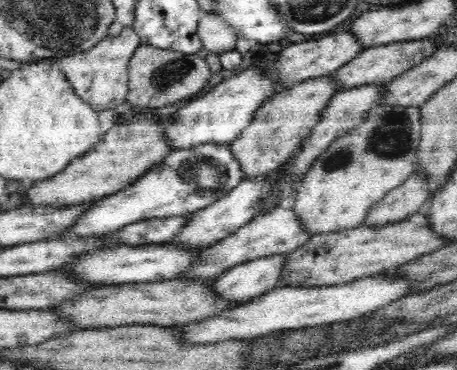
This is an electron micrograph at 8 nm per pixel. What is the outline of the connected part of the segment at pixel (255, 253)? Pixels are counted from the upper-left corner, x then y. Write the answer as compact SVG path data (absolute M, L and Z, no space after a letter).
M276 206L270 212L256 216L252 222L244 224L236 232L232 232L230 236L226 236L226 238L222 238L222 240L216 241L212 245L206 245L202 250L203 256L195 263L195 266L190 271L178 276L178 278L192 280L216 279L218 275L228 270L228 268L232 268L232 266L238 266L258 258L294 252L300 246L304 246L314 235L314 232L308 231L300 223L296 212Z

